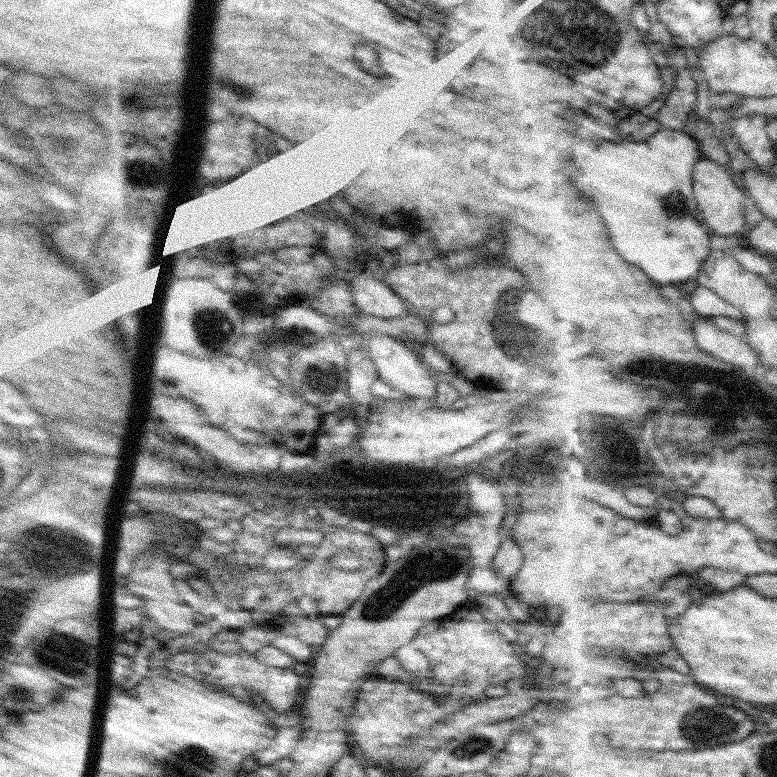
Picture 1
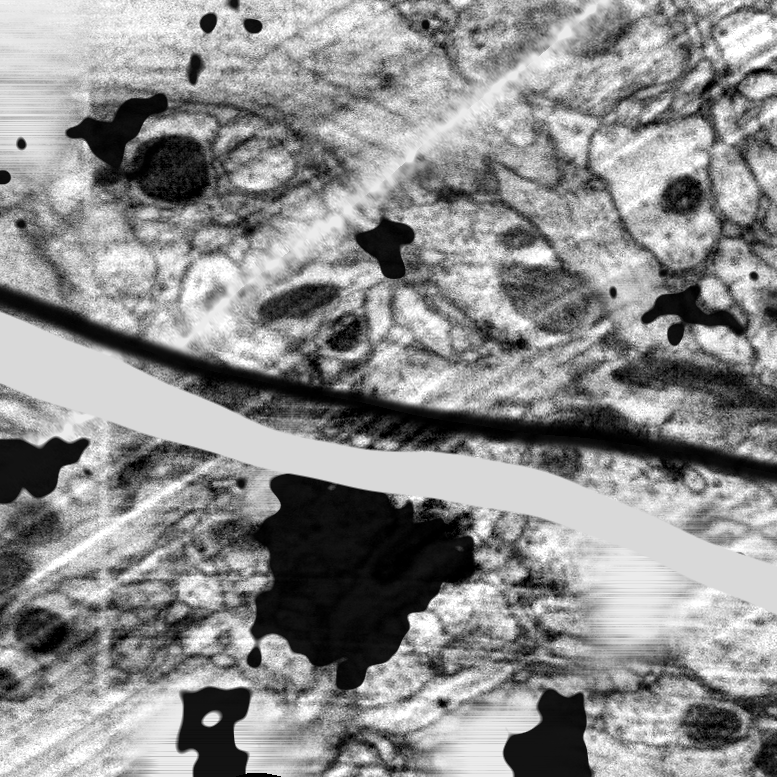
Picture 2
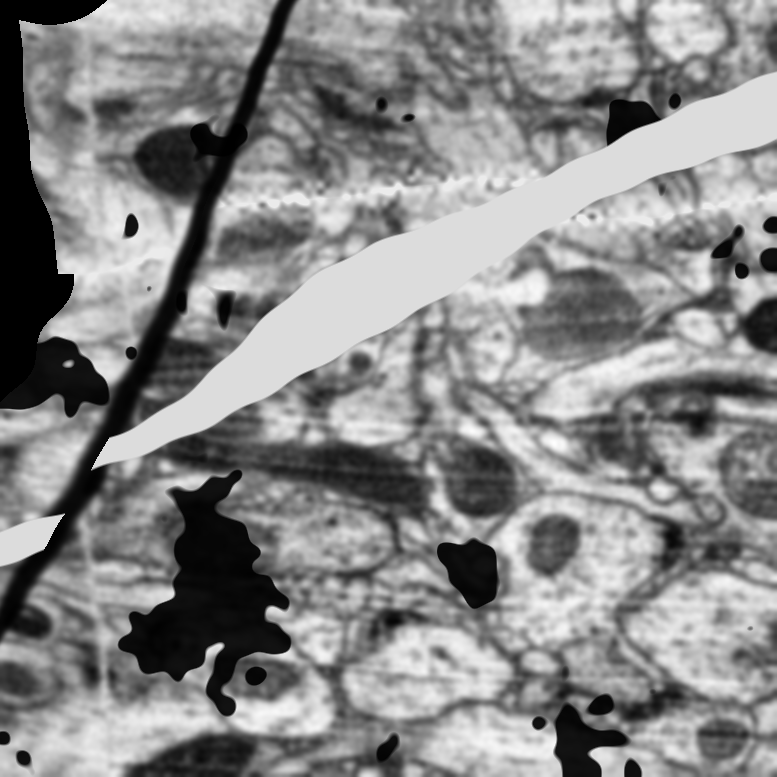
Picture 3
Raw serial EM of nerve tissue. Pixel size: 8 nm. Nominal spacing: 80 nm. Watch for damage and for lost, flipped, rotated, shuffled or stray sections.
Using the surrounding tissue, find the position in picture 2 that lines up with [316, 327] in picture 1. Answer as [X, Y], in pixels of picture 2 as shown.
[334, 280]

